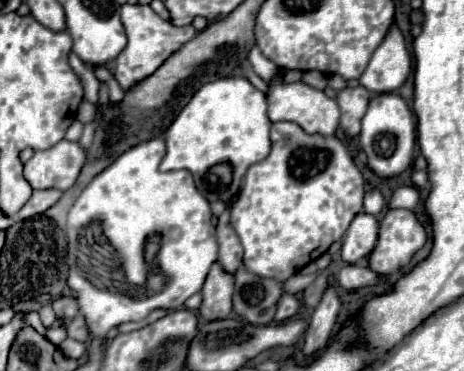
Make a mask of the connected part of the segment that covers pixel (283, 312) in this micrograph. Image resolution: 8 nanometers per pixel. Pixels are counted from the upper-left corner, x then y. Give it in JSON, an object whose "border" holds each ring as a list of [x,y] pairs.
{"border":[[[282,295],[282,299],[278,301],[278,309],[276,309],[276,315],[274,315],[274,321],[276,323],[282,323],[290,317],[294,317],[300,309],[300,299],[296,295]]]}

